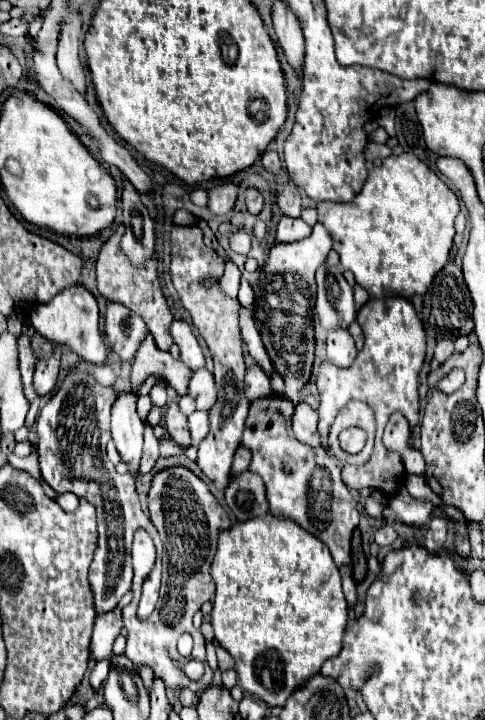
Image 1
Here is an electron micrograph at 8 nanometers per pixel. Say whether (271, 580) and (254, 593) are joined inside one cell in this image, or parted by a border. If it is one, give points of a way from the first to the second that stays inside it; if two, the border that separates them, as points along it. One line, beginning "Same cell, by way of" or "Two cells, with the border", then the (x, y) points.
Same cell, by way of (268, 591)

